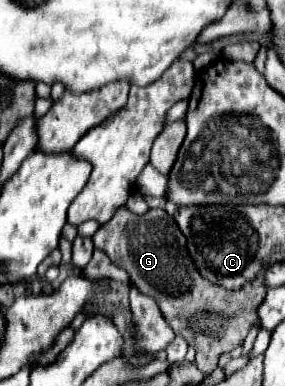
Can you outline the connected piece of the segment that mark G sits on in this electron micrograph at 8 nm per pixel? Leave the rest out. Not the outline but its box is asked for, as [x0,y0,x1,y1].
[92,206,268,370]

